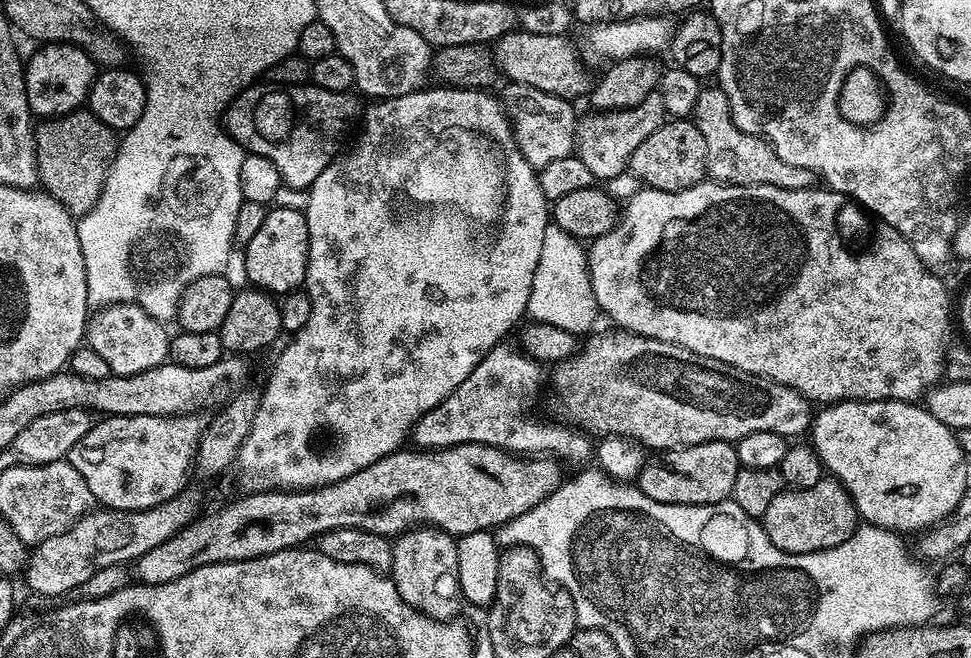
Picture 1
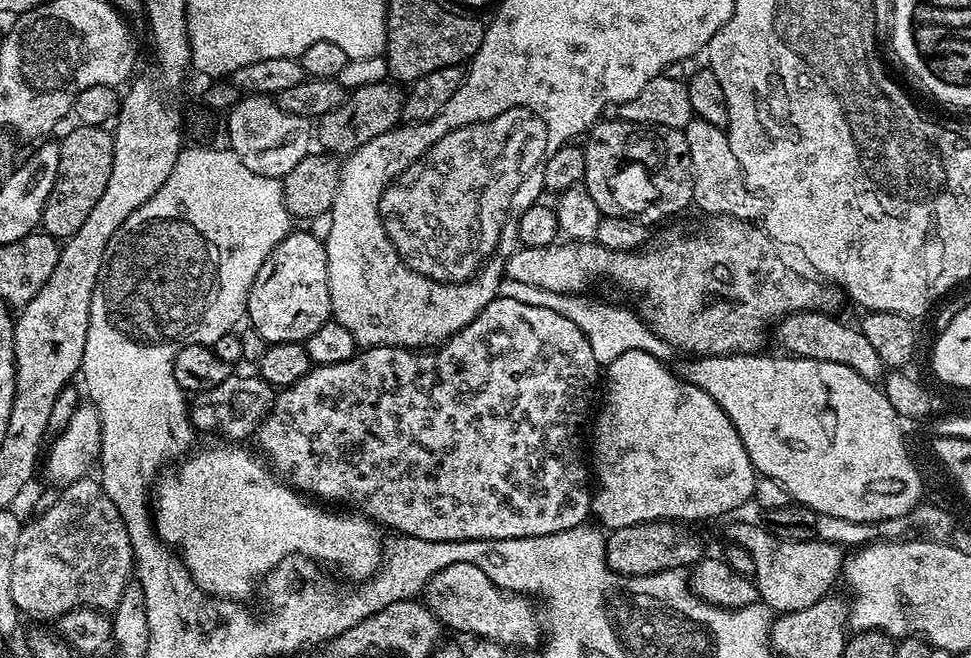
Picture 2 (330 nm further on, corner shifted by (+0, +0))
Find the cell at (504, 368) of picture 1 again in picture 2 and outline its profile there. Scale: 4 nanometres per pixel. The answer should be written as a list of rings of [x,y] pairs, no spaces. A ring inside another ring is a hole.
[[[497,295],[476,315],[474,322],[470,322],[461,332],[454,334],[449,340],[444,341],[444,343],[439,346],[433,347],[431,350],[413,350],[411,348],[397,348],[396,346],[366,348],[357,351],[356,355],[351,356],[346,362],[338,362],[334,366],[326,366],[325,364],[315,365],[305,376],[298,378],[298,382],[294,382],[289,388],[281,388],[275,393],[272,402],[272,411],[269,412],[266,419],[261,422],[260,427],[256,429],[254,440],[260,443],[261,449],[259,448],[259,451],[270,461],[272,471],[275,472],[281,480],[291,485],[291,487],[301,490],[303,493],[311,494],[313,497],[321,496],[321,498],[316,497],[321,501],[344,500],[349,496],[349,498],[360,507],[357,509],[359,509],[363,515],[367,516],[369,520],[375,522],[377,525],[383,526],[385,529],[387,529],[386,527],[393,528],[393,533],[402,536],[413,536],[419,540],[442,542],[443,544],[450,544],[454,540],[534,538],[535,536],[545,536],[546,534],[554,534],[562,530],[581,527],[581,525],[587,521],[584,519],[590,516],[592,512],[592,497],[594,492],[590,484],[588,488],[588,476],[590,480],[590,460],[589,457],[588,460],[584,457],[584,427],[587,426],[588,415],[592,412],[592,399],[596,396],[596,383],[598,383],[599,380],[601,383],[602,365],[594,358],[594,350],[590,350],[588,335],[574,322],[570,322],[570,318],[566,318],[546,306],[526,306],[526,302],[514,302],[514,298]]]

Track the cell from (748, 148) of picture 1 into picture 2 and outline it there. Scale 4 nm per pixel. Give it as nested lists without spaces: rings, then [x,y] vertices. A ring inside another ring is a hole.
[[[695,118],[682,131],[692,163],[692,204],[712,218],[733,216],[735,220],[759,221],[768,210],[768,202],[744,181],[742,166],[738,166],[738,158],[730,150],[727,131]]]

